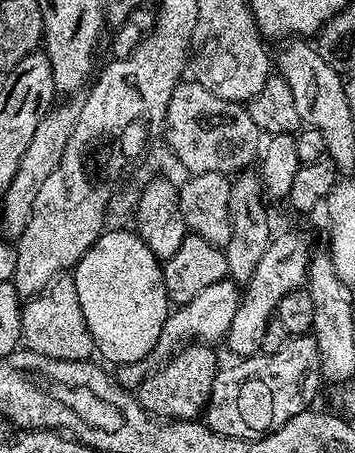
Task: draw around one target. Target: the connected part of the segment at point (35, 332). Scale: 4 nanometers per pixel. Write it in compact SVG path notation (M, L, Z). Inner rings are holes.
M72 274L60 275L22 306L21 337L28 350L55 359L88 360L94 354L93 338L87 329L87 317L83 317L83 305L79 305Z

